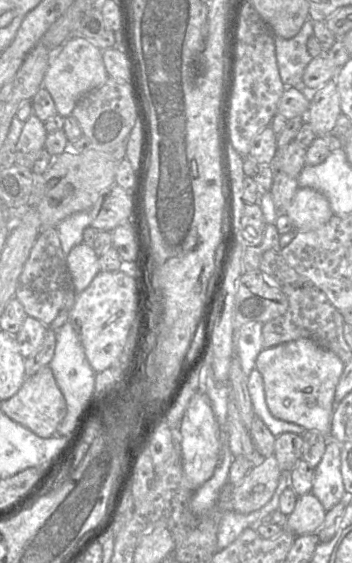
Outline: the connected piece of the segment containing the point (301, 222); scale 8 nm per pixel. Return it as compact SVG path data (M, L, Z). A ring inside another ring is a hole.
M299 187L288 208L285 210L285 212L280 213L286 213L292 221L293 229L298 231L309 231L319 229L325 224L327 224L334 215L331 210L328 199L319 191L308 187Z

